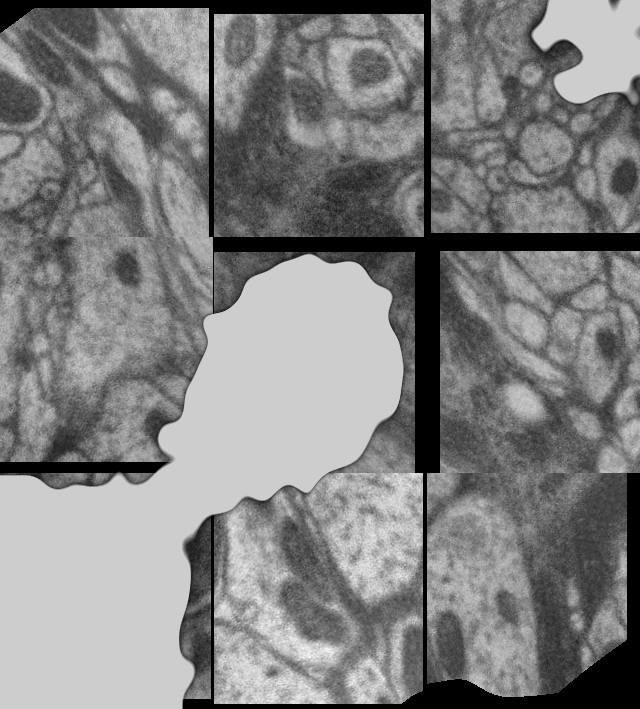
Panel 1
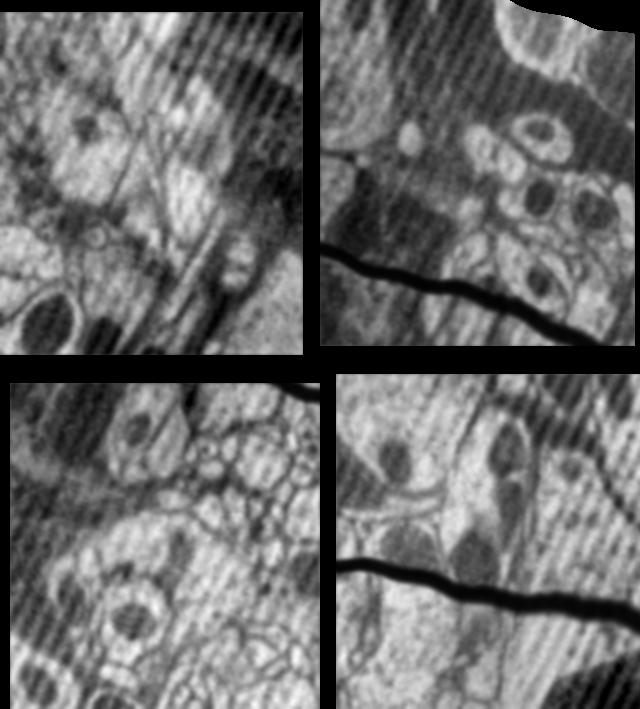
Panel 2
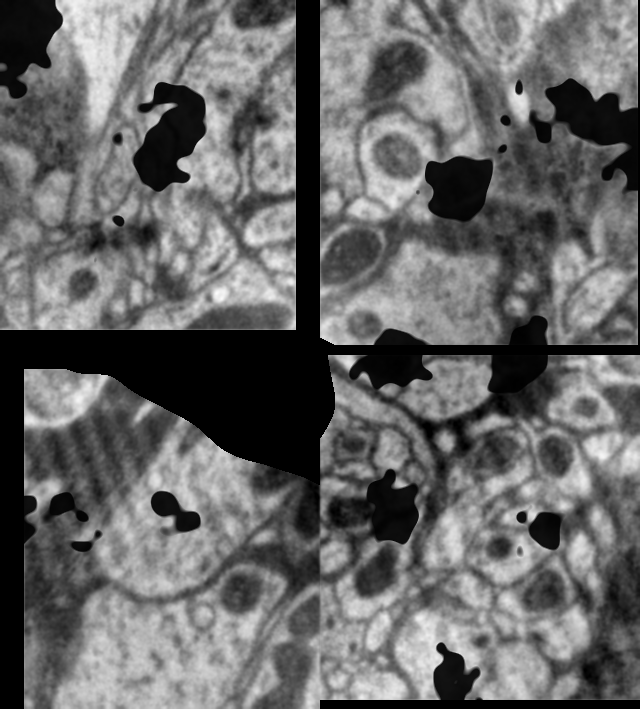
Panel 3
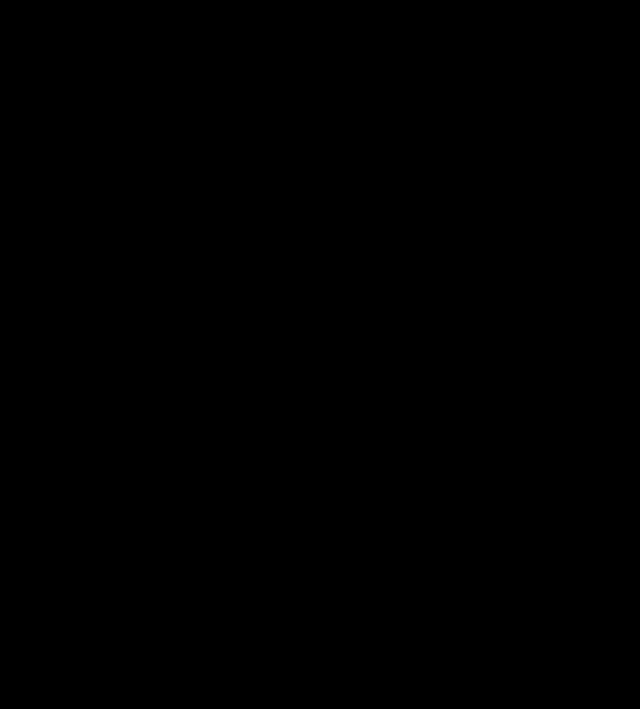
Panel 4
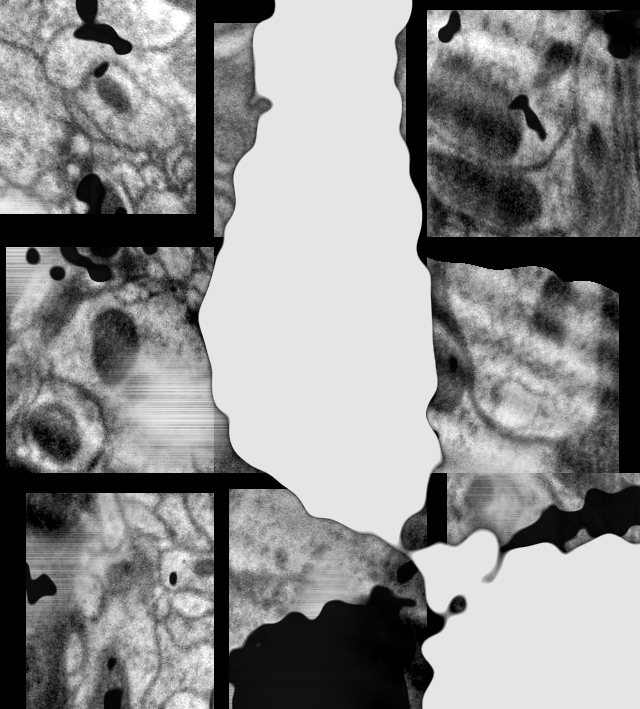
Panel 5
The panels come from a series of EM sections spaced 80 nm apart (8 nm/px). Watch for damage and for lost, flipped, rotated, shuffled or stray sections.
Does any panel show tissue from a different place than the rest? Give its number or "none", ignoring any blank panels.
none

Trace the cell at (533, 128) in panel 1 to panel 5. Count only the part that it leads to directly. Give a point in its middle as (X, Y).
(177, 254)

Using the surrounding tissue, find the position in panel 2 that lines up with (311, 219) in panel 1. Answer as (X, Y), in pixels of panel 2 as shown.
(20, 498)

